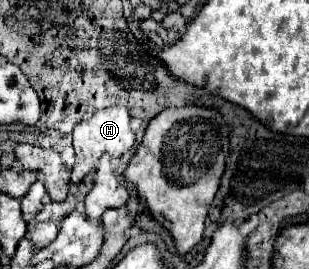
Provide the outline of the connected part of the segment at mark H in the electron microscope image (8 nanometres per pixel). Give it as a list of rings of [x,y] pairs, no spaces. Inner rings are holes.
[[[110,106],[104,110],[96,110],[92,114],[92,118],[82,120],[80,124],[76,124],[74,128],[74,150],[76,150],[76,164],[74,164],[74,178],[72,182],[78,184],[82,182],[82,178],[94,170],[98,158],[108,152],[112,156],[120,156],[124,152],[128,152],[136,142],[136,134],[130,128],[130,110],[126,106]]]

